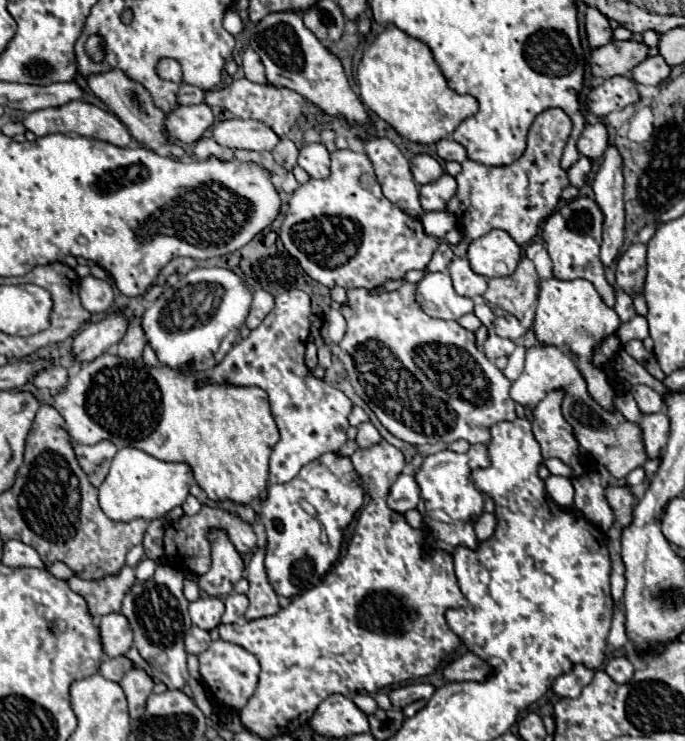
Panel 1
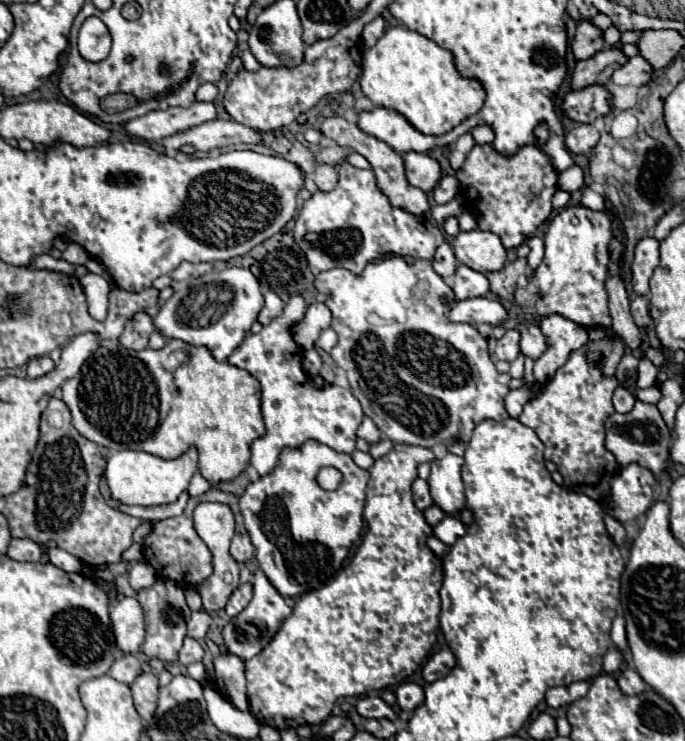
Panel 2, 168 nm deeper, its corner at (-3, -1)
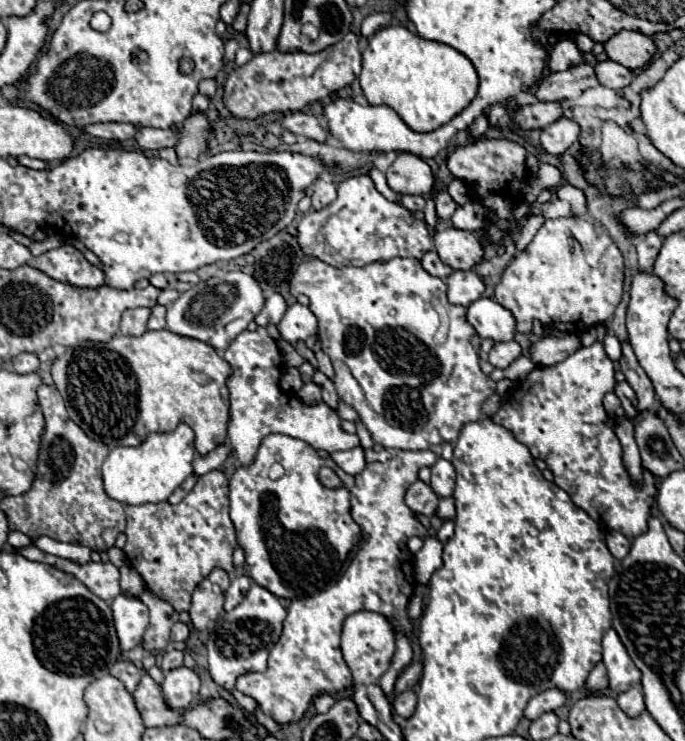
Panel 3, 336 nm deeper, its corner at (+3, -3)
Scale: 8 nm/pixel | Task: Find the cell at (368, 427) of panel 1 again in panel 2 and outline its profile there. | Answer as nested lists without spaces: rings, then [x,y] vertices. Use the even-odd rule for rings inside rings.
[[[380,441],[380,443],[376,443],[376,445],[370,445],[370,455],[374,457],[374,459],[380,459],[382,455],[386,455],[386,453],[390,453],[392,451],[392,441]]]

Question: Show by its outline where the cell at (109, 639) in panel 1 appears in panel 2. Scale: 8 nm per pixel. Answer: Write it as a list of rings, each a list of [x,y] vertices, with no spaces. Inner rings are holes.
[[[124,597],[110,607],[116,643],[124,653],[136,653],[144,643],[144,611],[136,597]]]

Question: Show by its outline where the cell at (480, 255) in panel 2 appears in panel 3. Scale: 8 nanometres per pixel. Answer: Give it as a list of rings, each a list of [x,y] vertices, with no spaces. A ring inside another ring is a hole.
[[[446,227],[434,235],[436,253],[452,269],[472,269],[484,259],[484,247],[472,231]]]

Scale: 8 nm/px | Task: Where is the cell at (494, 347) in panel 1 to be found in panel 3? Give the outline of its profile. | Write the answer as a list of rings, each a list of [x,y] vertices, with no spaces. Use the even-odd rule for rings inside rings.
[[[498,341],[494,343],[494,347],[490,349],[490,363],[498,369],[504,369],[508,367],[518,355],[522,353],[520,345],[516,341]]]

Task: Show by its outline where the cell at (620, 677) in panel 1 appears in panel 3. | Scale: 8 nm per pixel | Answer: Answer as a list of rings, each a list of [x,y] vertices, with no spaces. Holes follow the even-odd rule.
[[[632,685],[628,687],[626,691],[618,693],[616,695],[616,701],[620,705],[620,709],[630,715],[630,717],[636,717],[638,713],[642,713],[646,707],[644,707],[644,697],[642,697],[642,689],[640,685]]]

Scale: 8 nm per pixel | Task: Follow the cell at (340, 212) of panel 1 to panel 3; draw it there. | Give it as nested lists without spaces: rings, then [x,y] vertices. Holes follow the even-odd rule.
[[[356,175],[338,185],[338,197],[320,211],[308,211],[298,225],[298,243],[306,257],[320,259],[336,269],[344,265],[368,265],[392,257],[422,259],[434,247],[424,221],[416,219],[400,203],[388,201],[368,175]]]

